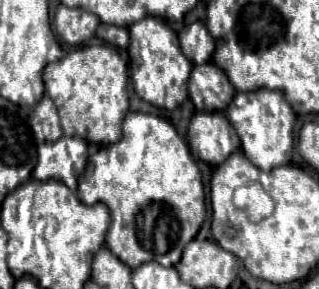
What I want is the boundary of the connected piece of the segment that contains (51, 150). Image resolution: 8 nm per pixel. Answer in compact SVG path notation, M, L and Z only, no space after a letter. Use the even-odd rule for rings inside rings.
M66 137L38 147L38 163L32 171L32 177L38 181L58 179L66 183L72 191L76 191L76 173L66 149Z

